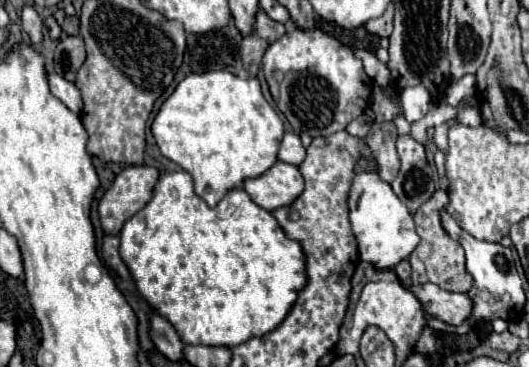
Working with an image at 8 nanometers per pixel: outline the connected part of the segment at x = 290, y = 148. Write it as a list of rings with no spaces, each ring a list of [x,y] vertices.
[[[286,132],[282,142],[280,142],[280,150],[278,150],[278,160],[282,162],[288,162],[288,164],[294,164],[298,166],[306,156],[306,150],[300,142],[300,136],[294,134],[294,132]]]

